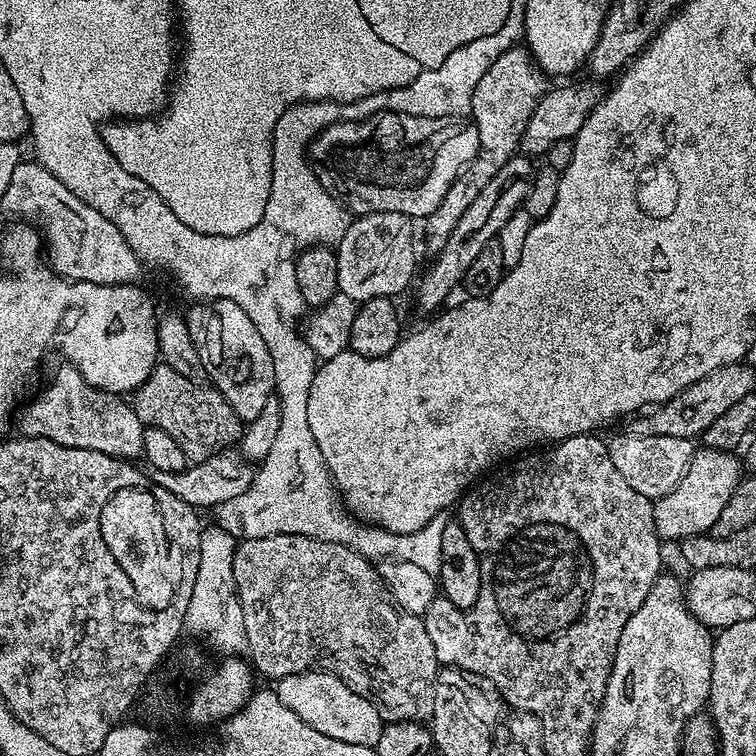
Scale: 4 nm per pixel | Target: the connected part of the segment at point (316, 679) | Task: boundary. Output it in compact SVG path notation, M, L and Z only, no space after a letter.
M299 672L275 681L274 691L282 702L306 726L326 734L326 738L338 738L338 742L350 742L354 746L375 748L382 734L385 721L381 720L378 710L366 698L354 694L331 672Z

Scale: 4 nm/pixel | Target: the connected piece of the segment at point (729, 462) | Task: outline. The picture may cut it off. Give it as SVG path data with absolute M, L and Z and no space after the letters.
M697 447L678 486L674 486L670 494L659 497L652 505L657 536L664 542L679 542L691 536L711 533L714 522L718 522L718 514L722 514L726 502L730 502L741 479L742 460L735 451Z

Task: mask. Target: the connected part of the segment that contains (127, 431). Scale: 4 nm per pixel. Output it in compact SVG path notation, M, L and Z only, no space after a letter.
M61 363L61 368L52 376L52 381L33 398L24 413L19 413L18 428L26 436L41 436L50 442L58 442L62 446L70 446L78 450L98 450L102 454L118 456L121 460L131 461L132 456L139 457L144 451L144 430L146 425L140 421L135 407L128 404L127 399L121 398L115 392L107 392L101 388L95 388L90 382L86 382L83 374L72 363Z

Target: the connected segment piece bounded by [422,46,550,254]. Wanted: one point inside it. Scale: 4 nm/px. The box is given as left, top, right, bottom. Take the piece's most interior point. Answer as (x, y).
(503, 101)

